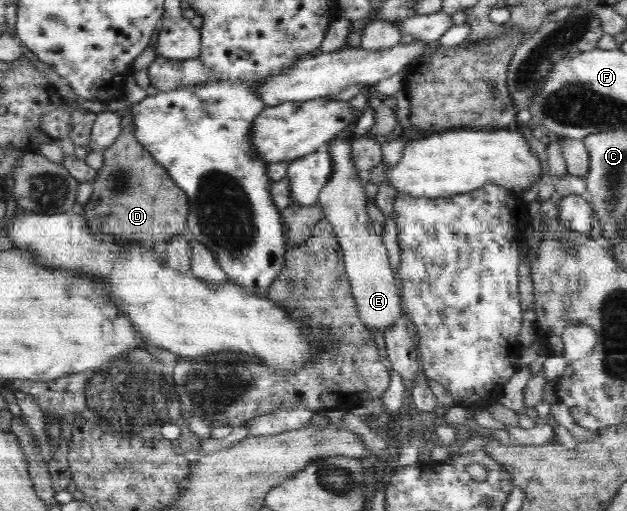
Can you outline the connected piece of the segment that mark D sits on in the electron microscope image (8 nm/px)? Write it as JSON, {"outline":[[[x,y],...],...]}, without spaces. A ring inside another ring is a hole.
{"outline":[[[134,124],[122,129],[120,137],[101,156],[104,165],[98,170],[93,193],[84,204],[84,217],[90,230],[114,235],[122,241],[136,241],[148,248],[184,234],[189,198],[166,169],[136,141]]]}

